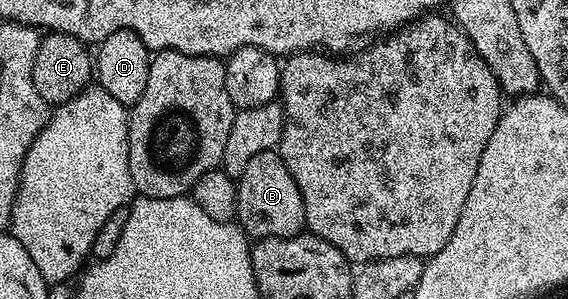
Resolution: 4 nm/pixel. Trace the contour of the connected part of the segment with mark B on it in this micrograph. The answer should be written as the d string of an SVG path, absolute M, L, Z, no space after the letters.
M277 150L256 153L238 184L238 213L236 222L251 240L290 239L294 235L303 234L306 227L304 201L300 197L300 189L288 173L288 165L284 165Z

